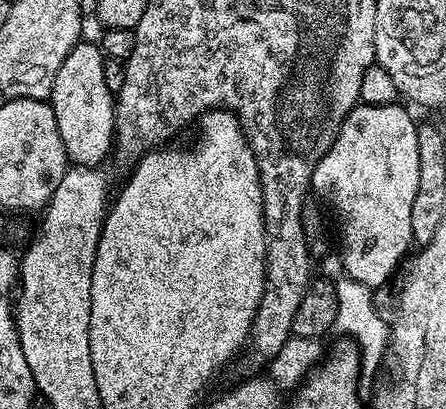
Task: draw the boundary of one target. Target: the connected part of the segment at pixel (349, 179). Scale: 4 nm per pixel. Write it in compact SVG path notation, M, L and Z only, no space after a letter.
M400 102L386 106L357 104L342 122L330 150L314 166L311 191L332 207L340 219L341 238L352 244L344 256L345 273L392 272L396 268L396 256L390 249L360 252L356 244L384 244L388 232L396 232L400 244L411 241L410 209L414 194L418 194L418 124L403 106Z

